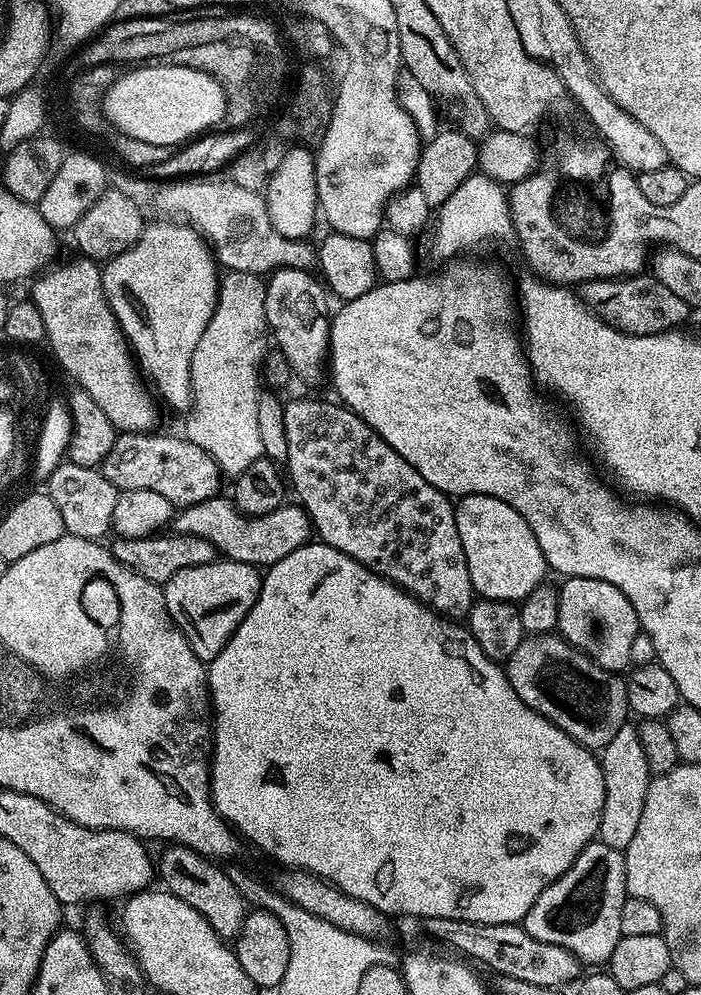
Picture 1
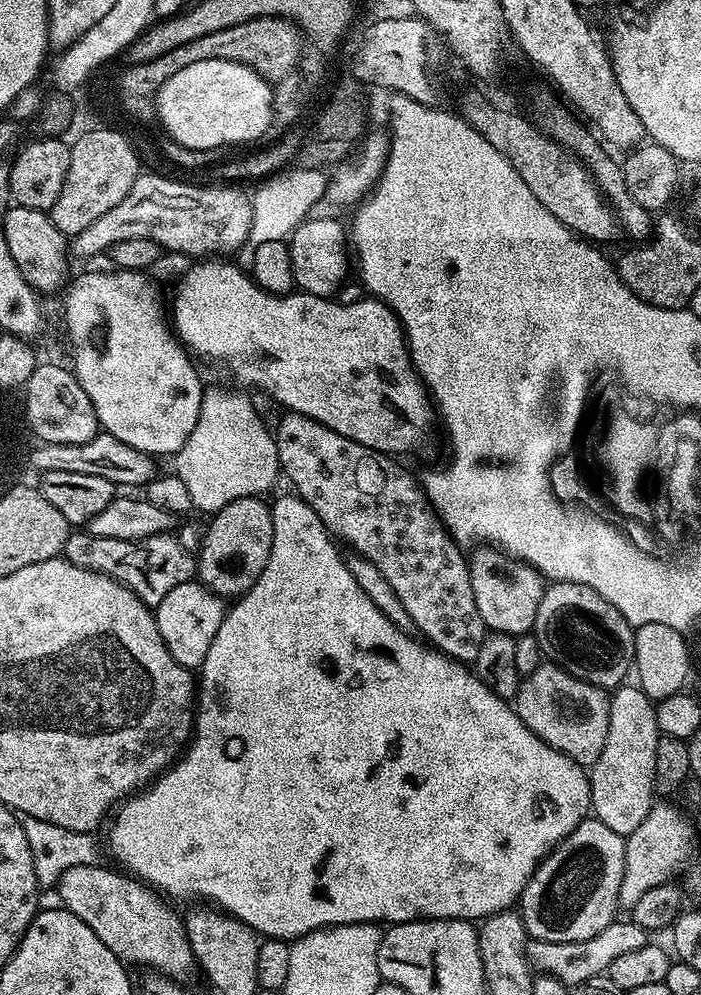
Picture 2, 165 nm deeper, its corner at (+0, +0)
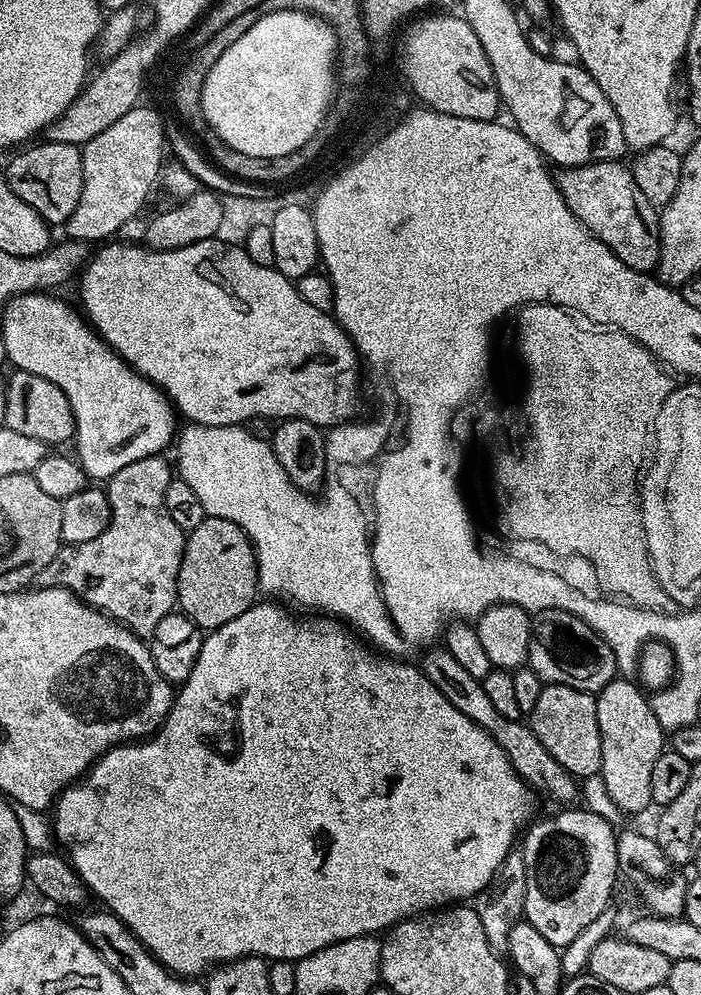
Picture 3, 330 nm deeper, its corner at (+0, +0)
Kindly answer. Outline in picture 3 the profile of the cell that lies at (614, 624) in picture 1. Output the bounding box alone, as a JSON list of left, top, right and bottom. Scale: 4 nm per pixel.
[527,610,618,694]

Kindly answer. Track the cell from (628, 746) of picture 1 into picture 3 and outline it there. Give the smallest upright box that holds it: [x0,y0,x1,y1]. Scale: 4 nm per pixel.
[595,679,666,812]

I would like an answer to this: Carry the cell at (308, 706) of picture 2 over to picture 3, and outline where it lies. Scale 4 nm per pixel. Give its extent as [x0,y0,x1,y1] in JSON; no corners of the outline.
[50,602,533,978]

